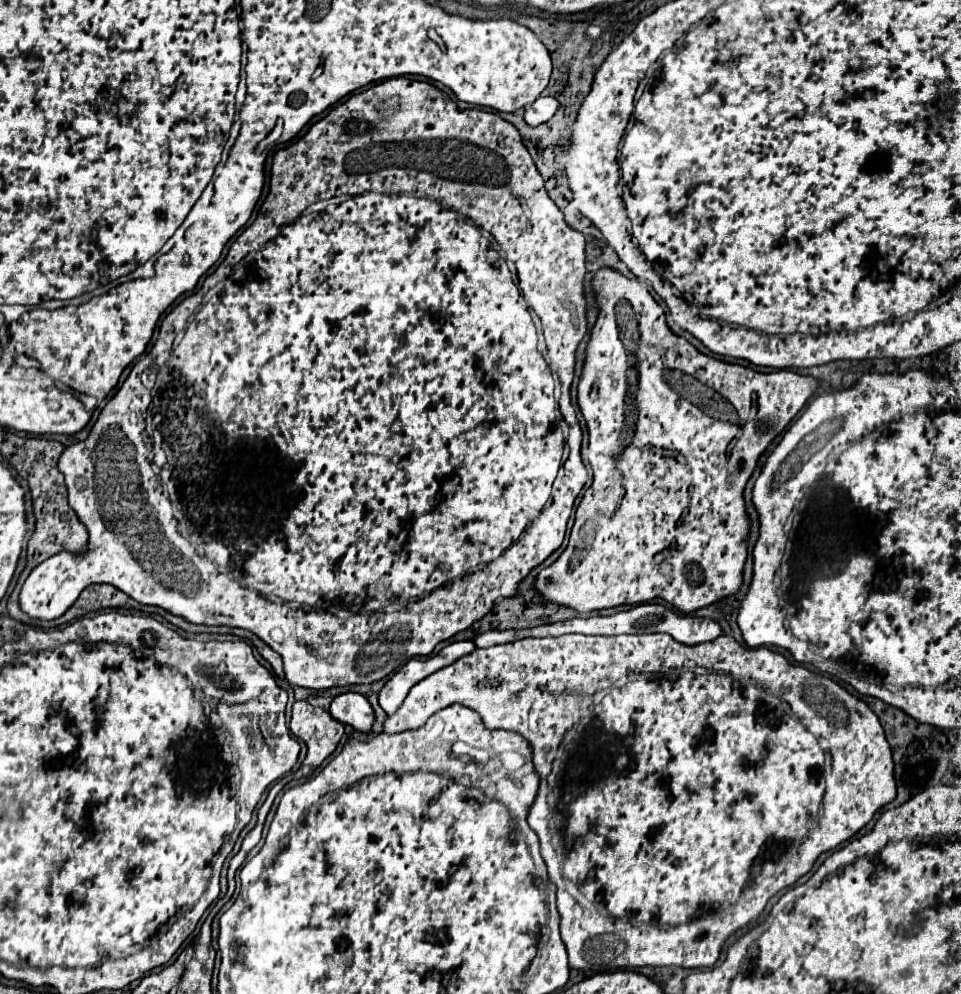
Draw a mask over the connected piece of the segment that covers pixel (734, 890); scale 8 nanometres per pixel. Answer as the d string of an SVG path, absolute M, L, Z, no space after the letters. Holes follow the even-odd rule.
M566 634L566 636L558 636L558 638L522 638L522 640L514 640L514 642L502 644L502 646L478 648L478 650L474 650L472 654L468 654L468 656L456 660L454 664L450 664L450 666L446 666L446 668L434 672L432 676L424 678L422 682L418 682L418 684L410 690L410 694L406 696L402 708L400 708L396 714L388 716L388 720L386 720L386 724L384 724L384 732L386 732L386 734L400 734L400 732L404 732L404 730L416 730L416 728L424 726L426 720L428 720L432 714L436 714L438 710L442 710L442 708L446 708L446 706L450 706L450 704L462 704L462 706L466 706L466 708L478 712L480 718L482 718L482 722L484 722L488 728L504 728L504 730L518 732L518 734L530 744L530 748L532 748L532 762L534 762L536 774L540 776L540 784L539 791L536 794L536 798L534 798L534 806L530 806L528 824L530 824L530 828L538 834L540 852L542 852L542 858L544 858L544 862L546 862L546 866L548 866L550 882L556 886L558 912L560 912L560 932L562 932L562 940L564 940L566 950L568 950L570 968L576 968L576 970L610 972L610 970L628 968L628 966L630 966L630 968L638 968L638 966L710 968L710 966L714 966L714 964L718 962L720 952L722 952L724 944L728 942L728 938L734 936L740 928L746 928L750 922L756 922L772 896L776 896L780 890L792 886L798 878L802 878L804 874L808 874L822 852L834 850L838 844L850 840L856 832L860 832L860 830L874 818L874 814L876 814L882 806L890 804L890 802L896 798L896 780L894 780L892 750L890 750L890 744L888 744L888 740L886 740L886 736L884 736L884 728L880 726L878 716L868 708L866 702L862 702L860 698L852 696L844 686L840 686L840 684L834 682L832 678L822 676L822 674L818 674L818 672L810 672L808 668L804 668L804 666L800 666L800 664L790 664L790 662L786 660L786 656L780 654L780 652L774 652L774 650L768 650L768 648L746 648L746 646L738 644L732 636L726 636L726 634L718 636L714 642L704 642L704 644L698 644L698 646L682 646L680 642L674 642L674 638L670 638L670 636L666 636L666 634L642 634L642 636L584 636L584 634ZM666 668L670 668L670 670L684 670L684 672L680 672L678 678L672 680L672 678L666 676L668 672L660 674L660 672L666 670ZM696 668L702 668L704 674L696 674L696 672L694 672ZM820 746L832 756L832 768L830 768L830 772L826 774L826 782L824 782L824 760L826 760L826 752L824 752ZM556 756L562 756L562 760L558 760L558 764L556 764L558 774L562 774L562 770L566 770L566 774L568 774L568 770L570 770L570 776L568 776L568 778L566 778L564 774L562 774L560 778L558 778L558 774L556 774L556 776L552 774L552 770L554 770L554 768L552 768L552 762L556 760ZM546 804L550 804L550 822L546 820L546 812L548 812L548 810L546 810Z

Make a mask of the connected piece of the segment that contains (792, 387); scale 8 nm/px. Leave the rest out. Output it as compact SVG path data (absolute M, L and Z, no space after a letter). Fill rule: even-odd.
M602 266L594 278L592 278L592 290L594 290L594 296L596 296L596 304L598 304L598 318L596 318L596 324L592 328L592 334L590 334L590 340L588 340L588 346L586 346L586 360L584 360L584 368L582 368L582 376L580 376L580 382L578 382L578 406L580 406L580 412L586 420L586 426L588 426L588 434L590 434L590 444L588 444L588 462L591 466L593 474L592 485L586 490L586 494L582 496L580 504L578 504L578 510L576 510L576 520L574 520L574 526L572 526L572 534L570 534L570 542L566 546L566 550L560 554L560 558L550 564L548 568L540 570L538 576L536 576L536 582L534 582L534 590L538 592L538 596L546 602L552 602L552 604L560 604L560 606L566 606L566 608L572 608L580 614L586 614L586 612L592 612L592 610L602 610L602 608L614 608L614 606L622 606L622 604L638 604L638 602L648 602L652 598L662 598L666 600L668 604L676 606L680 612L684 614L692 614L694 610L698 608L704 608L704 606L710 606L722 598L728 598L728 596L734 596L740 588L742 588L742 574L744 574L744 564L746 564L746 558L748 558L748 536L750 536L750 518L748 518L748 512L746 510L734 510L734 506L738 506L736 502L744 502L744 488L746 488L746 482L750 480L750 476L754 474L756 466L758 466L758 458L768 450L768 446L774 442L776 436L780 436L786 426L790 424L790 420L804 408L804 404L808 402L808 398L822 386L822 382L818 378L812 378L812 376L802 376L802 374L796 374L796 372L790 372L790 370L778 370L778 372L756 372L748 366L742 366L742 364L730 364L730 362L724 362L724 360L718 360L718 358L712 358L712 356L706 356L702 352L698 352L686 338L680 338L676 336L668 324L666 324L666 316L664 316L664 310L662 306L652 298L652 294L648 292L646 284L640 282L640 280L628 280L624 278L618 270L610 268L610 266ZM620 298L626 298L630 300L634 312L636 312L636 318L638 318L638 330L640 330L640 340L638 340L638 350L632 354L634 356L634 366L632 366L632 360L630 360L630 352L626 350L624 342L620 340L620 332L618 332L618 326L616 318L614 318L614 306ZM672 368L680 368L682 372L686 374L692 374L694 378L698 378L700 382L708 384L710 388L714 388L716 392L720 392L726 400L730 400L738 412L738 418L740 418L740 424L730 424L730 422L720 422L720 420L714 420L710 416L706 416L700 408L696 408L694 404L690 404L688 400L680 398L666 382L664 382L664 370L672 370ZM634 370L638 374L638 384L634 386L634 404L636 404L636 410L638 410L638 418L636 418L636 426L632 430L632 442L622 450L622 430L626 428L626 396L630 392L630 384L628 384L628 372ZM672 548L672 554L670 554L670 564L672 564L672 576L662 576L660 574L660 564L654 562L656 554L662 554L664 550Z

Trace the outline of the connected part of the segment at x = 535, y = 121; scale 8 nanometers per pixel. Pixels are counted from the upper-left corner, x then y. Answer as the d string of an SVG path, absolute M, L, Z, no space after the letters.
M540 96L534 104L530 104L526 108L526 114L524 114L524 120L530 124L530 126L538 126L542 122L548 122L556 110L560 108L560 102L552 96Z

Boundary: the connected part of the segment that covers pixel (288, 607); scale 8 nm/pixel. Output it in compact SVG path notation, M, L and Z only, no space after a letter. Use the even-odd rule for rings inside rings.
M390 78L390 80L384 80L380 84L374 84L372 88L364 90L364 92L358 92L358 94L352 94L346 102L334 106L322 120L318 120L316 124L310 126L310 130L296 142L292 142L288 148L282 148L274 154L272 158L272 170L270 170L270 192L266 196L266 200L262 202L260 206L260 212L256 216L256 220L232 242L224 262L216 268L216 272L212 276L206 278L206 290L202 286L202 290L193 293L190 297L185 298L180 304L173 308L162 321L159 335L156 343L152 347L149 353L141 356L139 360L133 363L132 370L129 376L124 380L124 383L118 392L110 398L110 402L106 404L106 408L100 412L96 424L92 426L88 438L84 442L76 442L72 446L68 446L62 456L60 456L60 462L58 462L58 468L60 472L64 474L66 478L66 488L68 488L68 500L70 500L70 508L74 508L76 516L80 518L80 522L88 528L88 534L90 534L90 546L88 546L88 552L84 556L68 556L68 552L60 552L48 560L44 560L42 564L38 564L30 576L26 578L24 586L22 586L22 592L20 592L20 610L24 614L28 614L30 618L36 618L36 620L56 620L60 618L74 602L76 598L80 596L80 592L90 586L90 584L112 584L116 586L118 590L126 592L130 598L134 598L136 602L142 602L142 604L152 604L152 606L160 606L176 616L182 616L186 618L188 622L194 622L194 624L208 624L208 626L234 626L234 628L244 628L244 630L250 630L254 632L258 638L262 638L272 650L276 650L282 660L284 660L284 673L285 679L292 684L292 686L304 686L304 688L314 688L314 690L324 690L324 688L332 688L332 686L354 686L354 684L372 684L372 682L378 682L378 680L384 680L388 678L392 672L396 672L406 660L410 658L416 658L416 656L428 656L438 642L442 640L448 640L452 638L454 634L458 634L460 630L466 630L472 622L480 620L482 616L486 616L494 604L496 598L508 598L514 594L516 590L516 584L534 568L538 566L540 562L544 562L564 540L564 534L566 534L566 522L572 514L573 504L583 487L588 480L588 469L584 465L582 458L580 458L580 444L582 444L582 432L580 432L580 424L578 424L578 418L576 418L576 410L570 402L570 384L572 384L572 376L574 376L574 354L576 352L576 342L582 338L584 330L586 330L586 300L584 300L584 290L582 290L582 280L584 280L584 274L586 274L586 268L584 268L584 246L586 246L586 240L582 236L582 232L570 228L564 220L564 214L562 210L554 204L554 200L548 196L546 188L544 188L544 180L532 160L532 156L528 154L526 146L522 144L522 138L518 134L518 130L502 120L496 112L486 112L486 110L474 110L474 108L458 108L454 100L450 98L444 98L440 94L440 90L430 84L430 82L422 82L422 80L410 80L410 78ZM404 192L424 192L426 198L414 198L414 196L404 196ZM340 194L350 194L352 198L340 202L340 204L332 204L328 206L324 212L318 212L318 214L308 214L308 216L300 216L310 204L318 202L318 200L328 200L328 198L334 198L334 196L340 196ZM196 313L196 316L192 318L192 322L188 324L186 328L186 334L182 338L182 342L174 348L174 352L171 351L175 336L177 335L177 327L184 329L184 320L190 319ZM562 418L570 424L570 432L574 430L574 434L568 436L568 446L570 446L570 456L560 467L560 460L562 460L562 450L564 450L564 437L559 427ZM548 496L554 497L552 500L552 506L542 510ZM480 564L486 564L482 570L476 570L472 572L474 568L478 568Z

